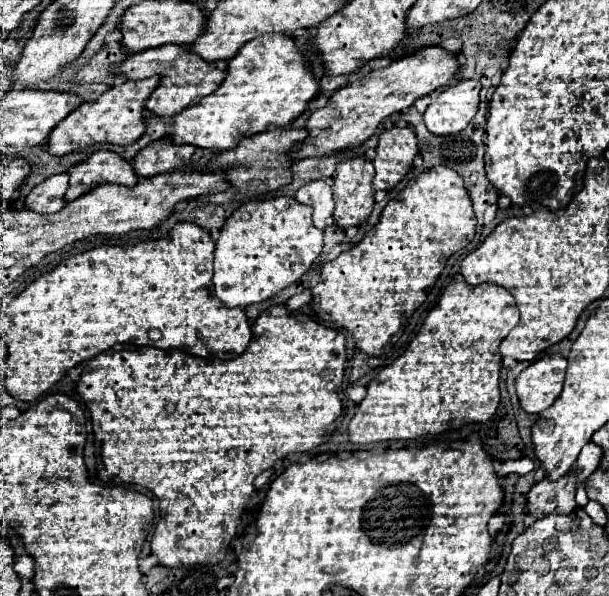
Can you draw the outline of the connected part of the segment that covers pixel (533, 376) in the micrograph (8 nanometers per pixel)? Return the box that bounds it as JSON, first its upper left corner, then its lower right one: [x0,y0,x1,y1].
[515,355,567,413]

